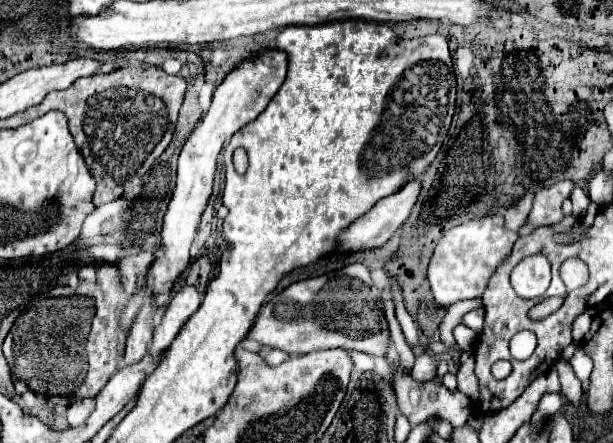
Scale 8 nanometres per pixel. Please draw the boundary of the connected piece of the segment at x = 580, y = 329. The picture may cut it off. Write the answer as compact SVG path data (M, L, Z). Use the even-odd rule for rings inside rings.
M589 308L589 310L581 312L575 318L575 324L573 324L573 338L575 338L575 342L581 342L583 336L589 332L589 326L591 326L593 316L595 316L595 312L591 312L591 310L595 310L595 308Z

